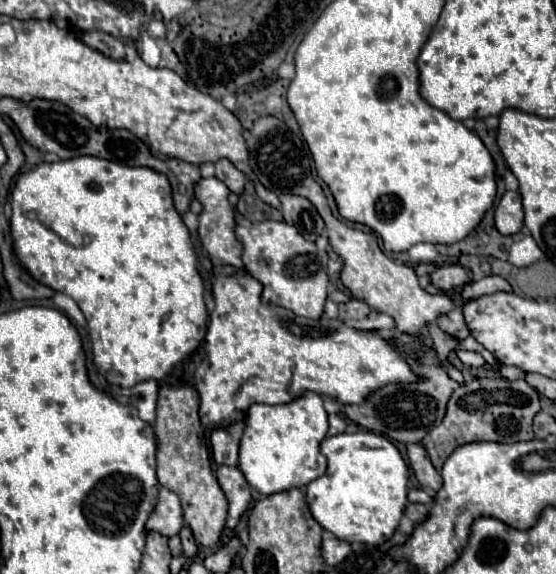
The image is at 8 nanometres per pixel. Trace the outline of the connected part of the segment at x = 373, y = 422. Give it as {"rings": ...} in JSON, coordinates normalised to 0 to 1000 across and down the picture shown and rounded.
{"rings":[[[750,632],[743,636],[743,650],[750,650],[750,664],[736,664],[728,671],[689,671],[685,678],[674,678],[649,699],[649,706],[617,706],[617,720],[638,733],[642,740],[692,758],[718,772],[754,772],[768,751],[797,733],[804,699],[811,685],[826,674],[822,664],[815,664],[800,643],[786,636]]]}

